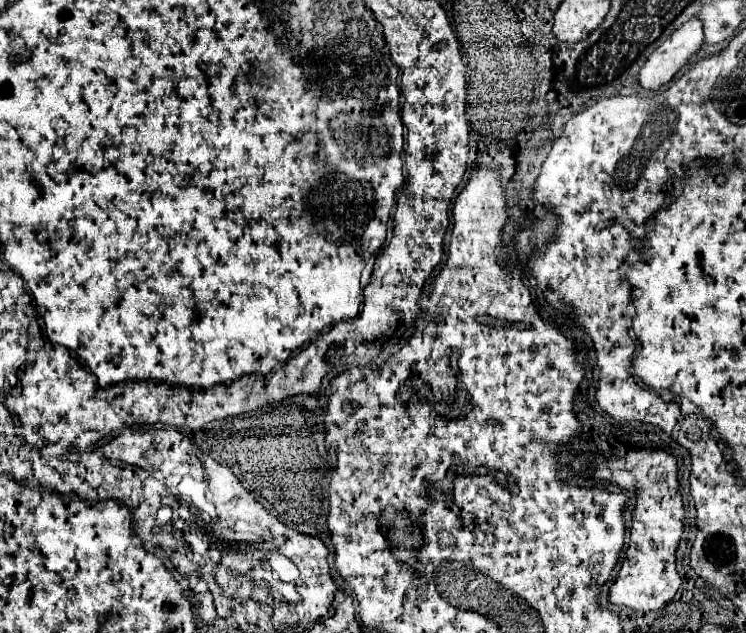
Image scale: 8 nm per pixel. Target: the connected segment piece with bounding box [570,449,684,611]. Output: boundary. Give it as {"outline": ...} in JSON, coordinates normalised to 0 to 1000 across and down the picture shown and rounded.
{"outline":[[[853,709],[836,722],[777,719],[764,738],[772,750],[791,750],[799,760],[818,757],[831,773],[847,773],[853,779],[853,804],[849,809],[845,861],[839,880],[826,908],[823,924],[815,934],[815,949],[823,956],[847,959],[853,965],[877,965],[890,959],[909,934],[914,912],[906,902],[906,864],[914,845],[917,801],[909,779],[906,725],[893,712]]]}

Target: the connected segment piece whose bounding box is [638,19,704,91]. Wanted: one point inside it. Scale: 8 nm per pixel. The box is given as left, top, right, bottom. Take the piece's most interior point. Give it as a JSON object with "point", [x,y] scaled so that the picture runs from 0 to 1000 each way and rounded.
{"point":[902,85]}

